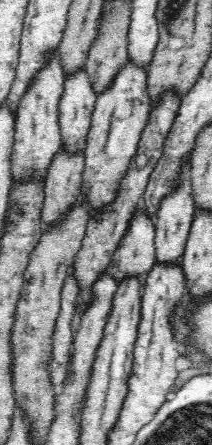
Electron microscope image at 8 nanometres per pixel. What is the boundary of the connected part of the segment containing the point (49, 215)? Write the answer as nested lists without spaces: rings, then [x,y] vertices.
[[[61,146],[55,152],[44,178],[44,229],[57,221],[80,194],[84,164],[86,157],[82,149],[70,151]]]

